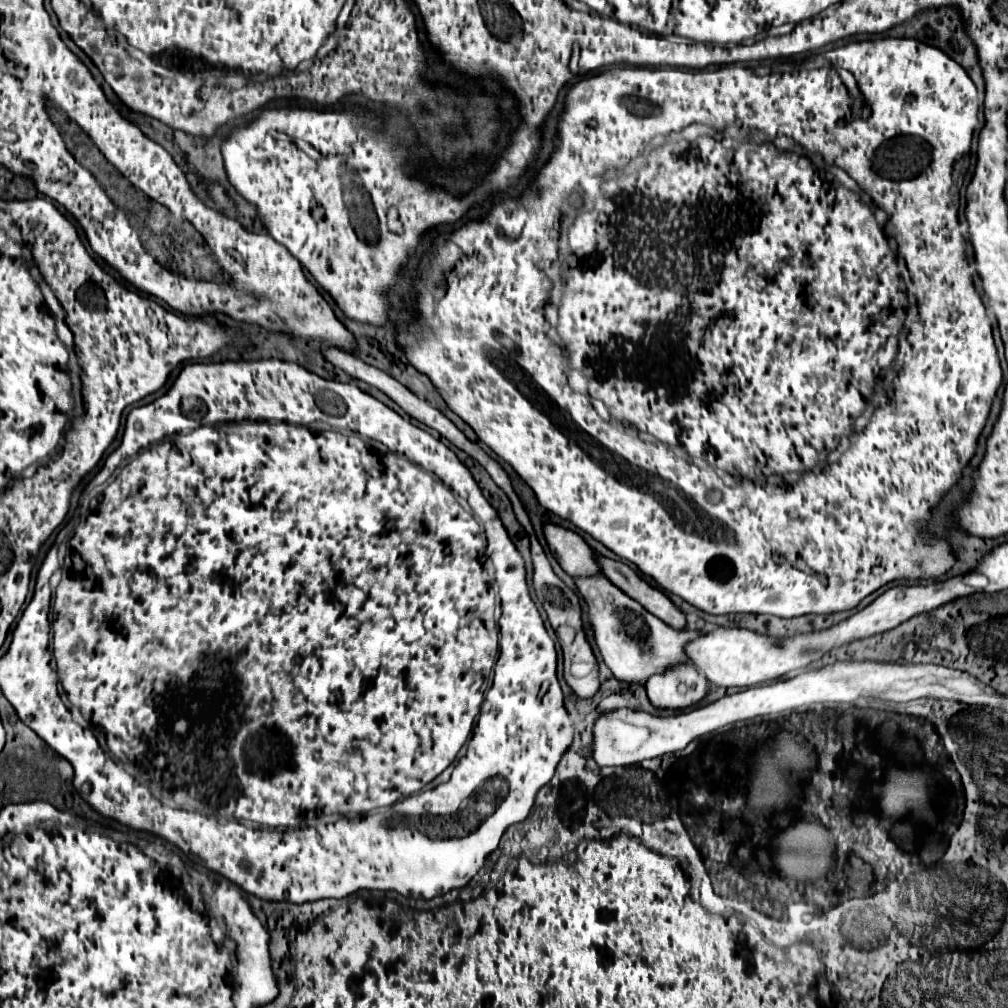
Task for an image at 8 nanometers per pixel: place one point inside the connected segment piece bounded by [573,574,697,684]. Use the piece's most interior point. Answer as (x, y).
(635, 644)

